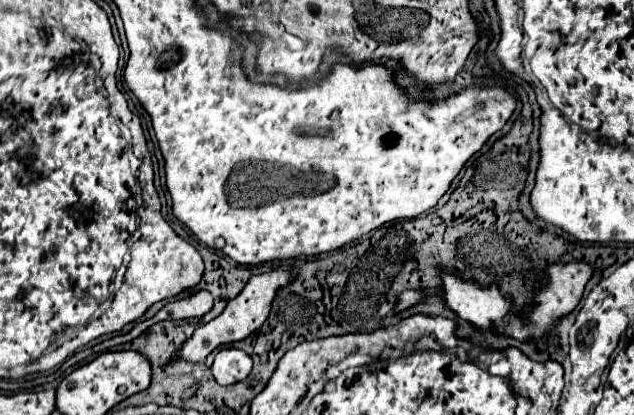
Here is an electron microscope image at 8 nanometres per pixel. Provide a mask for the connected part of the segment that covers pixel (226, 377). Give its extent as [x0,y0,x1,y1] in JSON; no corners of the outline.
[213,347,251,385]

